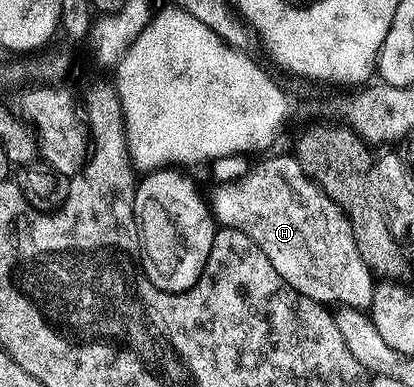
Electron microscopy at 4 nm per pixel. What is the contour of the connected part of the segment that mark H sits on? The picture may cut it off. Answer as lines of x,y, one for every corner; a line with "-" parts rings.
289,154
265,158
236,182
220,185
211,197
211,213
222,227
241,230
251,236
251,240
263,248
267,260
275,264
275,272
279,272
279,276
283,276
283,280
303,296
319,304
338,302
337,306
341,308
368,311
373,299
375,274
364,262
356,246
352,224
341,206
335,204
335,200
331,200
331,196
327,196
327,192
323,192
306,174
304,165
294,155
293,158

